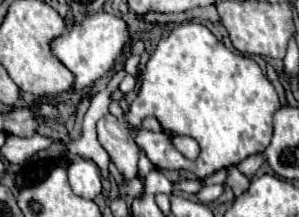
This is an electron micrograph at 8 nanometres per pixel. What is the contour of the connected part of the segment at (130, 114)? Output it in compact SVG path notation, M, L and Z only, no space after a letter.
M177 25L169 35L159 39L157 49L147 63L141 93L129 105L129 111L125 113L123 123L127 123L127 127L133 127L133 125L141 125L141 121L145 117L155 115L163 123L165 129L197 139L201 153L195 161L189 161L171 145L171 141L165 133L139 131L133 135L137 145L141 149L145 149L147 157L151 159L151 163L157 169L161 169L161 171L165 171L165 169L181 171L183 169L183 171L195 173L197 177L207 177L219 169L239 165L249 155L265 151L271 141L271 135L273 135L271 117L279 107L281 107L281 103L279 103L275 87L269 83L269 79L263 75L261 67L253 59L249 59L241 53L229 51L205 25Z

